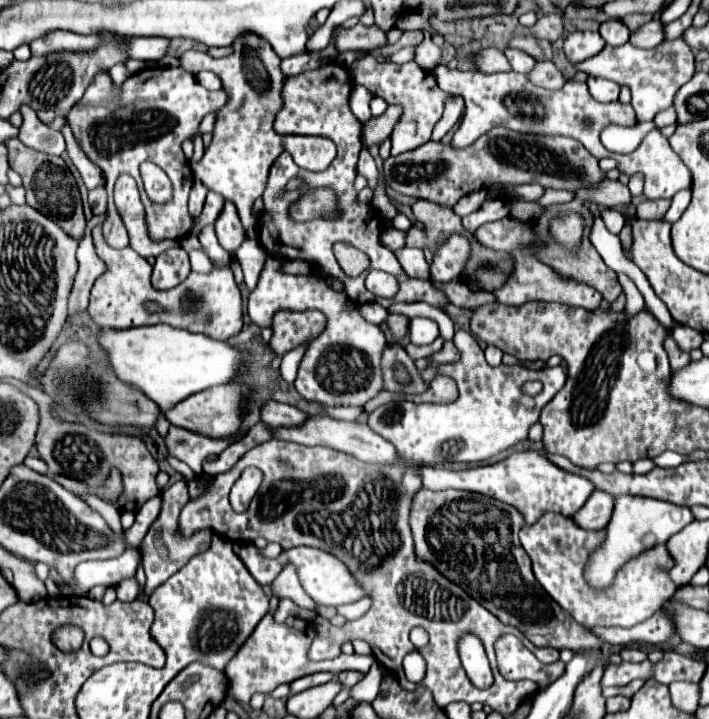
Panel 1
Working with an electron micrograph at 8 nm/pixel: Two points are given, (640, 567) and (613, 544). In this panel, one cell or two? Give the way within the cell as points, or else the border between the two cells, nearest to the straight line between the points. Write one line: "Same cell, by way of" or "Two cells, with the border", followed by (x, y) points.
Two cells, with the border (605, 589), (610, 588), (614, 584), (618, 571), (628, 561), (635, 559), (646, 549), (652, 548), (654, 545), (666, 544)

